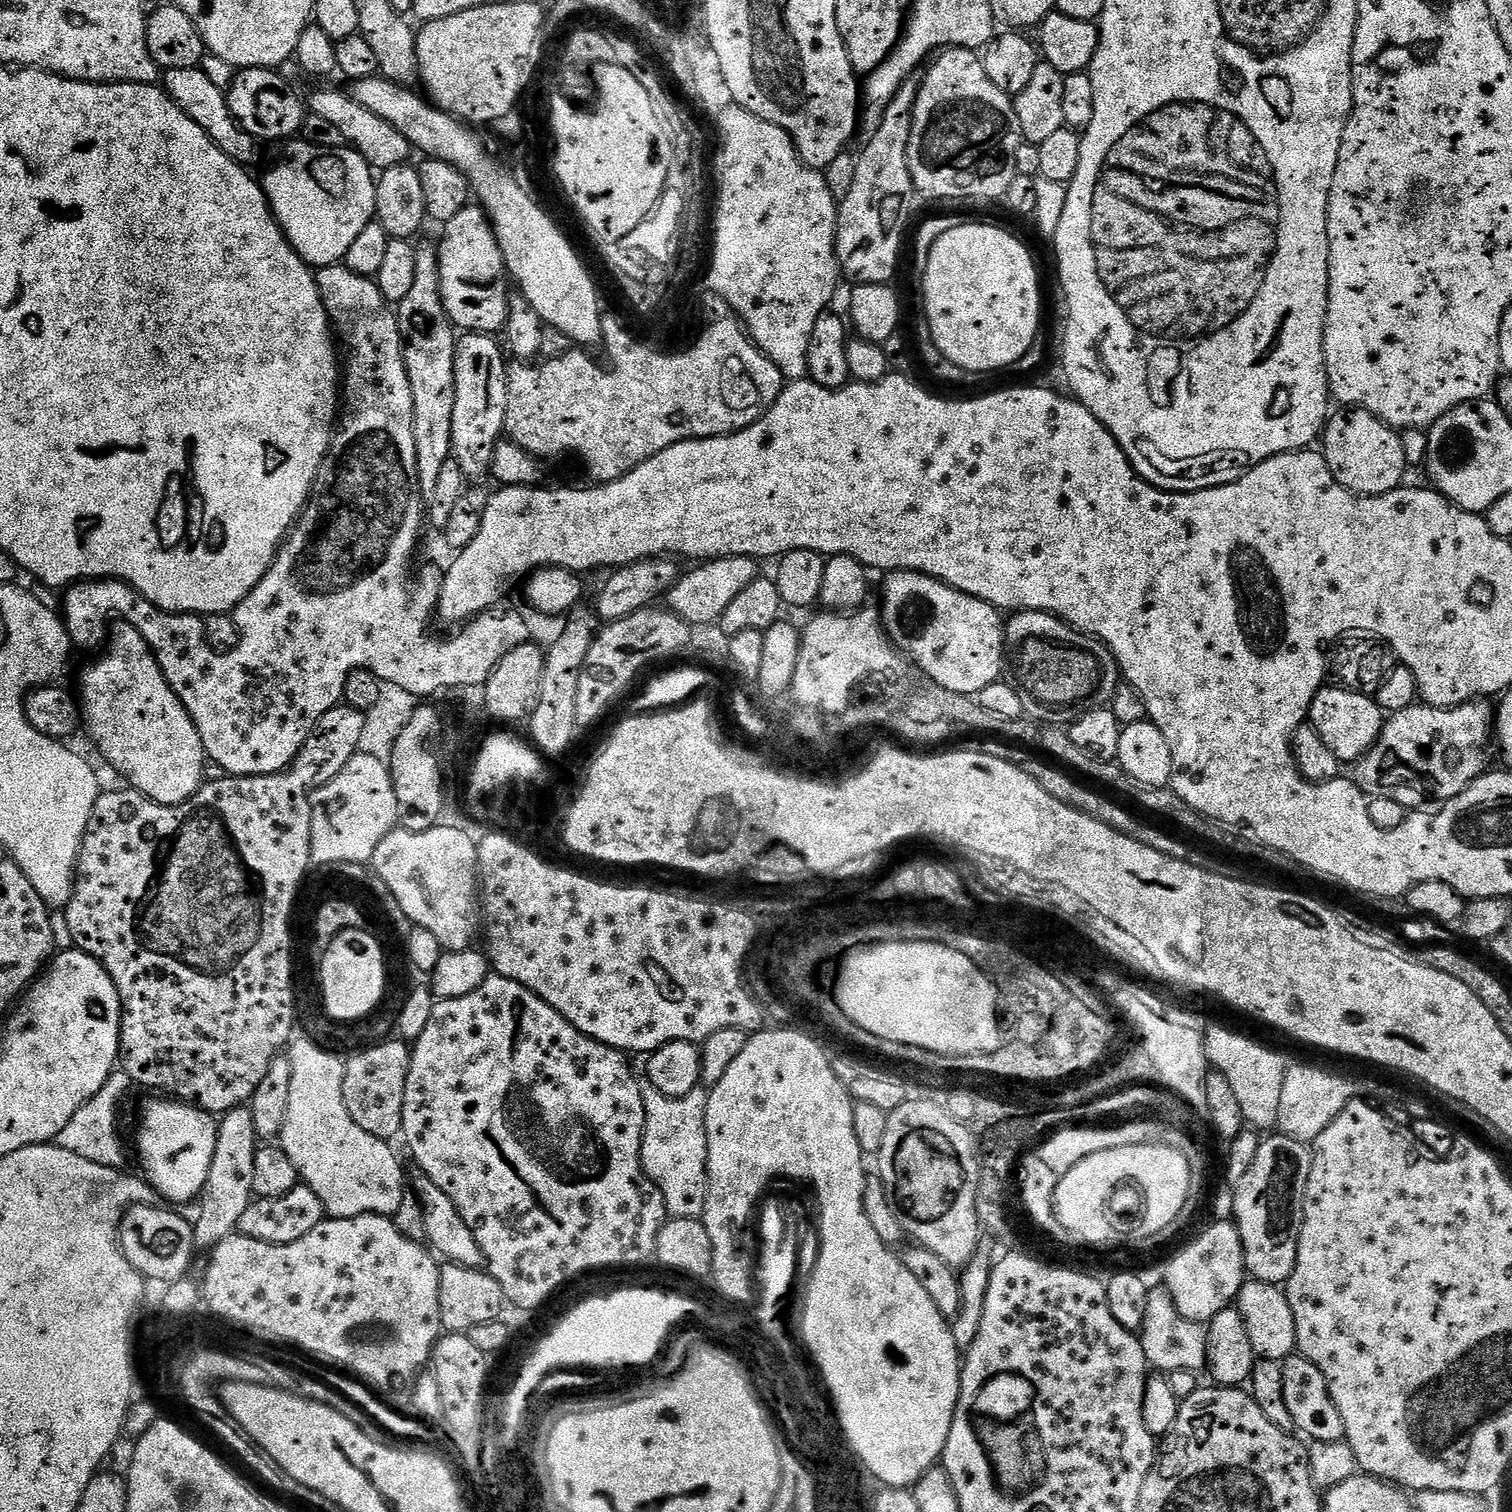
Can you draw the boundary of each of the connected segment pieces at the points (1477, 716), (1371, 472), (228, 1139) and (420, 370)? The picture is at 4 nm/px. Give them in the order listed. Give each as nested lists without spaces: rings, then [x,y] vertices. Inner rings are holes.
[[[1483,699],[1458,708],[1417,706],[1393,712],[1384,721],[1376,745],[1355,765],[1359,791],[1369,798],[1394,798],[1406,810],[1416,810],[1428,792],[1437,802],[1469,791],[1492,764],[1494,708]]]
[[[1365,408],[1340,410],[1329,419],[1322,437],[1322,455],[1334,478],[1346,490],[1358,496],[1381,496],[1393,492],[1405,483],[1404,471],[1409,471],[1406,454],[1402,450],[1401,433],[1391,428]]]
[[[241,1106],[225,1113],[218,1122],[210,1174],[198,1200],[200,1210],[193,1223],[197,1249],[211,1250],[238,1229],[243,1214],[254,1199],[254,1162],[258,1137],[251,1107]]]
[[[417,247],[417,272],[410,294],[398,305],[400,332],[404,336],[404,361],[410,388],[414,394],[414,440],[418,450],[420,489],[430,498],[438,490],[438,478],[446,462],[453,459],[452,427],[456,375],[454,354],[458,329],[446,312],[440,289],[440,258],[435,247]]]

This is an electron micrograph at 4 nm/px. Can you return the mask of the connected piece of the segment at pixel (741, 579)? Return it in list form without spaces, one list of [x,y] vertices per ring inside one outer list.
[[[720,556],[716,560],[701,563],[693,572],[679,577],[668,591],[666,604],[677,616],[693,626],[715,625],[720,615],[761,575],[755,559],[750,556]]]

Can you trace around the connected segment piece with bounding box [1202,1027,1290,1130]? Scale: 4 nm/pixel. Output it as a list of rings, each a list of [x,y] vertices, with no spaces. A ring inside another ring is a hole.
[[[1211,1028],[1207,1029],[1203,1037],[1204,1055],[1209,1065],[1221,1072],[1230,1086],[1234,1086],[1238,1106],[1242,1106],[1245,1125],[1256,1130],[1275,1129],[1280,1118],[1278,1106],[1282,1106],[1282,1086],[1286,1082],[1289,1061],[1284,1061],[1274,1049],[1267,1048],[1240,1032],[1231,1032],[1228,1028]]]

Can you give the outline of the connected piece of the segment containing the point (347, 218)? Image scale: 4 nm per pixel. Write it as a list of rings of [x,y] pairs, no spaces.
[[[305,140],[281,143],[272,156],[272,164],[262,176],[264,192],[284,236],[296,253],[315,269],[341,263],[362,230],[375,219],[376,176],[370,163],[352,148],[329,150]]]

